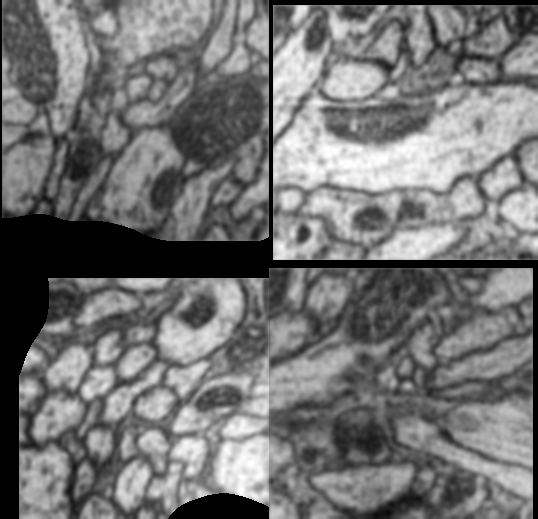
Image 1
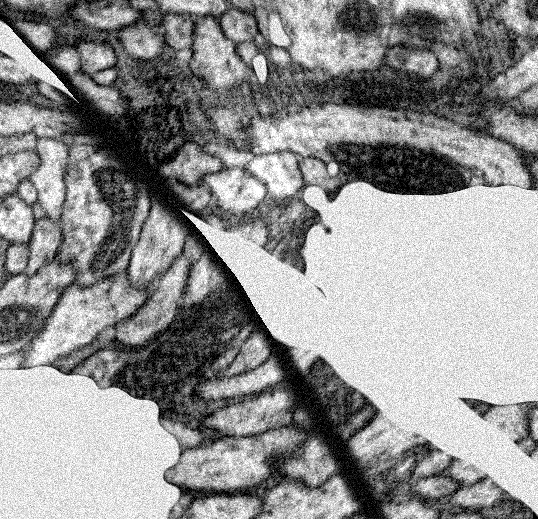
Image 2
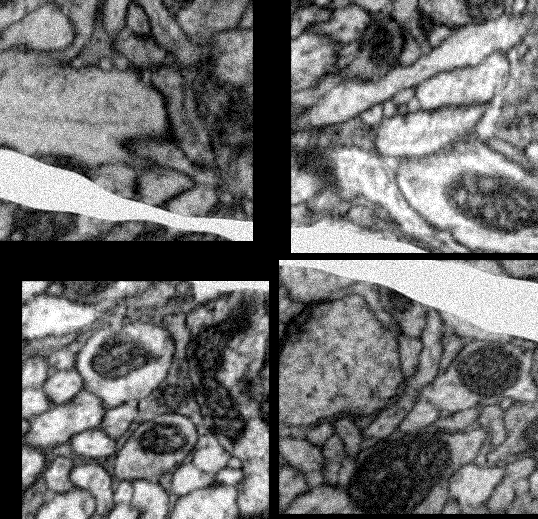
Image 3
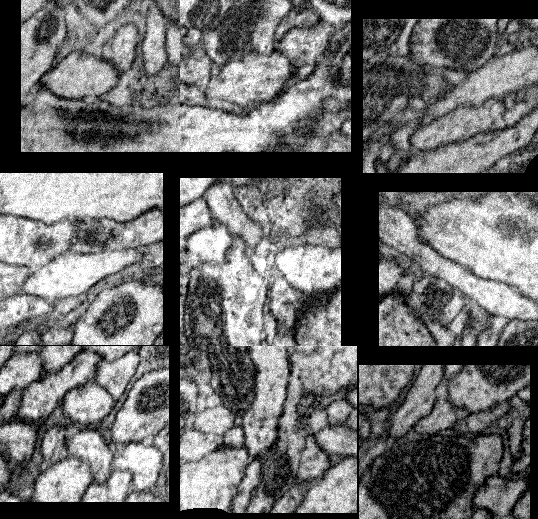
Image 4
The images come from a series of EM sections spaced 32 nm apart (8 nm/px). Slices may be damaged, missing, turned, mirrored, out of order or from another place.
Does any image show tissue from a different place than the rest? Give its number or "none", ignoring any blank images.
2

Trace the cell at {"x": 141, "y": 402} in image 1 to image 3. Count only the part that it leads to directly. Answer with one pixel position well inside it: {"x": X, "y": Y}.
{"x": 95, "y": 444}

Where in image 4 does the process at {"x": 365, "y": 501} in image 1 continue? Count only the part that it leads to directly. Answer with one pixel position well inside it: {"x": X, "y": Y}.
{"x": 317, "y": 271}

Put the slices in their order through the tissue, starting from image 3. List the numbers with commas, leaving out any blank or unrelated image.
3, 4, 1

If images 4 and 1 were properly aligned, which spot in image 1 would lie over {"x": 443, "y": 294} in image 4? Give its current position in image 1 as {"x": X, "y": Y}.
{"x": 467, "y": 483}

